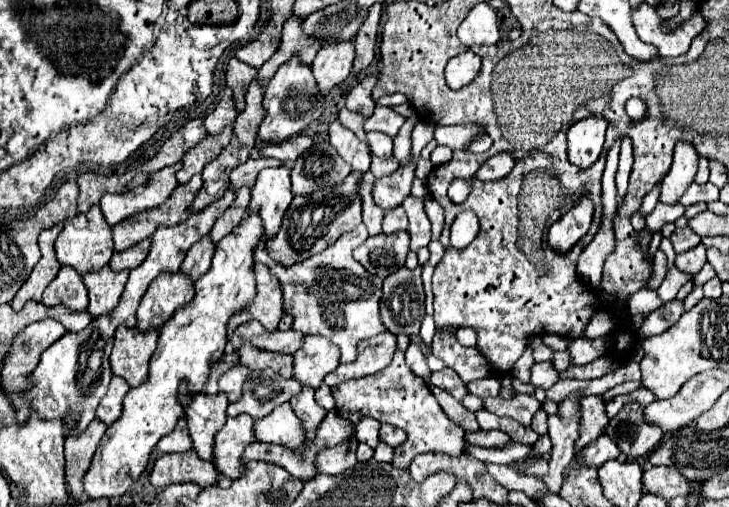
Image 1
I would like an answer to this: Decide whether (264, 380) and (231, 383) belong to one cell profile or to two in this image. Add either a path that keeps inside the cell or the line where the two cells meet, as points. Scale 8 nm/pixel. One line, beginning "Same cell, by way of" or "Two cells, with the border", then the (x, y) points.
Two cells, with the border (228, 404), (234, 403), (241, 396), (243, 383), (248, 379), (250, 371)

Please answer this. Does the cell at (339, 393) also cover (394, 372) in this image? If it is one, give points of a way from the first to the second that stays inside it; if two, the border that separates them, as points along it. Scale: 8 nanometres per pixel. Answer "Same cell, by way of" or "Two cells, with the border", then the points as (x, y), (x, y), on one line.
Same cell, by way of (367, 387)

